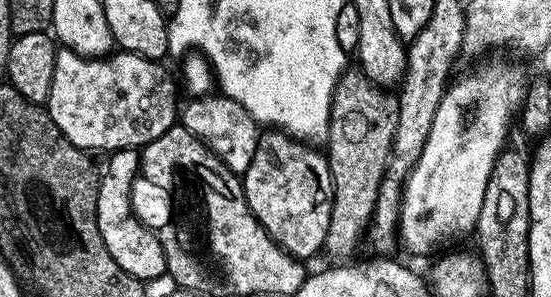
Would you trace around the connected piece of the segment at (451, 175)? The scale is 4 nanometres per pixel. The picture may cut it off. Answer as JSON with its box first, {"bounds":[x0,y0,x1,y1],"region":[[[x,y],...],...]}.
{"bounds":[398,60,524,257],"region":[[[490,60],[457,80],[458,77],[447,87],[440,110],[436,110],[436,118],[432,118],[432,134],[428,134],[428,142],[424,142],[420,158],[402,186],[398,234],[401,247],[403,244],[414,256],[433,257],[457,245],[454,244],[457,240],[464,239],[469,232],[471,235],[477,229],[480,206],[484,206],[484,190],[488,186],[492,166],[499,152],[507,147],[506,135],[510,132],[510,123],[513,120],[515,123],[524,101],[522,72],[506,60]]]}

